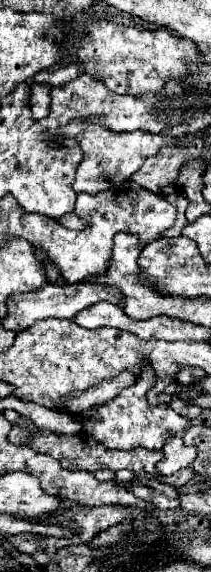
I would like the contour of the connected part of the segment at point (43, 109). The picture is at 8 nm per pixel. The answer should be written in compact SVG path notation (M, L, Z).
M30 84L30 110L32 110L32 122L40 122L50 114L50 90L48 84Z

